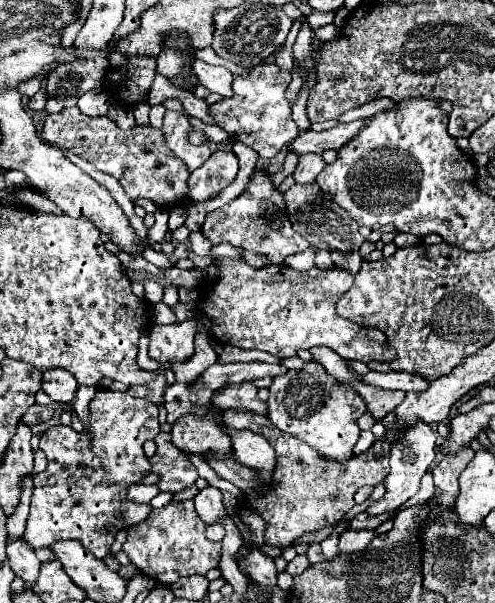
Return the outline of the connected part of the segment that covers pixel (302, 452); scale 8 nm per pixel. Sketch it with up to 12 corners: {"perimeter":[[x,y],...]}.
{"perimeter":[[226,411],[276,449],[274,489],[254,499],[266,543],[334,527],[354,493],[390,473],[396,431],[346,465],[268,417]]}

